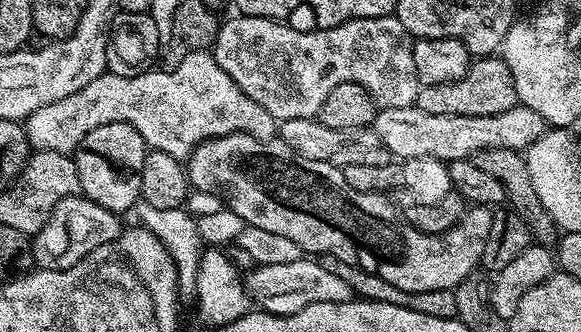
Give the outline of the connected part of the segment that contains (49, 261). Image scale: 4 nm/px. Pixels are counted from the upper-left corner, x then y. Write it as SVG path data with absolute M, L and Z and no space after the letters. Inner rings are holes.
M81 193L64 197L64 201L56 205L44 229L40 229L40 233L32 237L35 264L44 271L63 271L76 265L81 259L88 257L88 253L92 253L100 245L112 242L116 236L122 234L124 223L118 219L121 218L115 212L96 205Z

